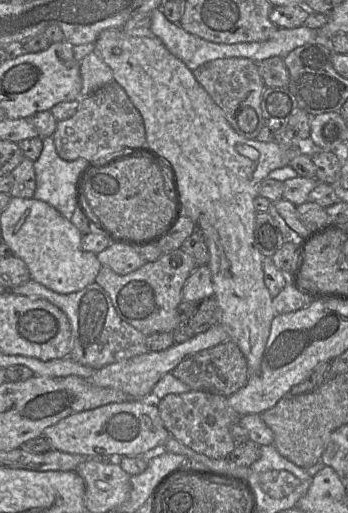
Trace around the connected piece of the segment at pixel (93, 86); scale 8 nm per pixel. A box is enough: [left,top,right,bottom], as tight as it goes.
[80,53,113,98]

